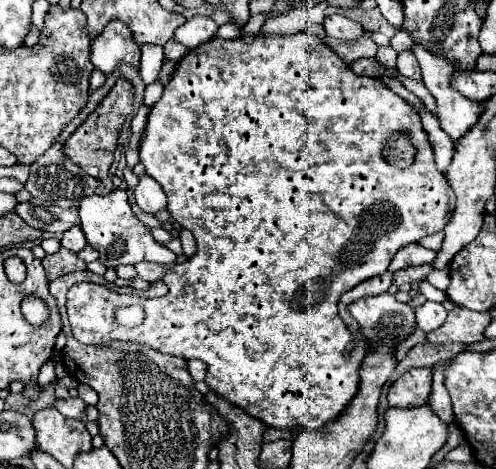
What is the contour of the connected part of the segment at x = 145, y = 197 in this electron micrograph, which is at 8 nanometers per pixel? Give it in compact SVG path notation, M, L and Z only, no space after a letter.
M146 172L140 176L140 184L136 186L134 196L136 196L136 204L138 204L144 212L156 214L158 210L164 210L164 208L166 208L166 194L164 194L164 190L162 190L160 184L158 184L152 176L148 176Z

